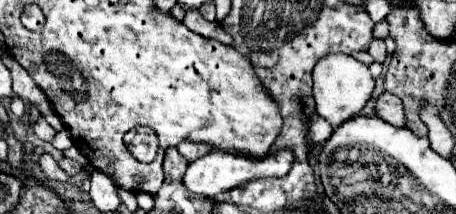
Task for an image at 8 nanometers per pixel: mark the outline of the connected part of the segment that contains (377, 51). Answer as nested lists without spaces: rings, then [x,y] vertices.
[[[374,40],[374,42],[370,44],[368,52],[372,54],[375,62],[383,64],[386,59],[386,44],[384,44],[384,40]]]

